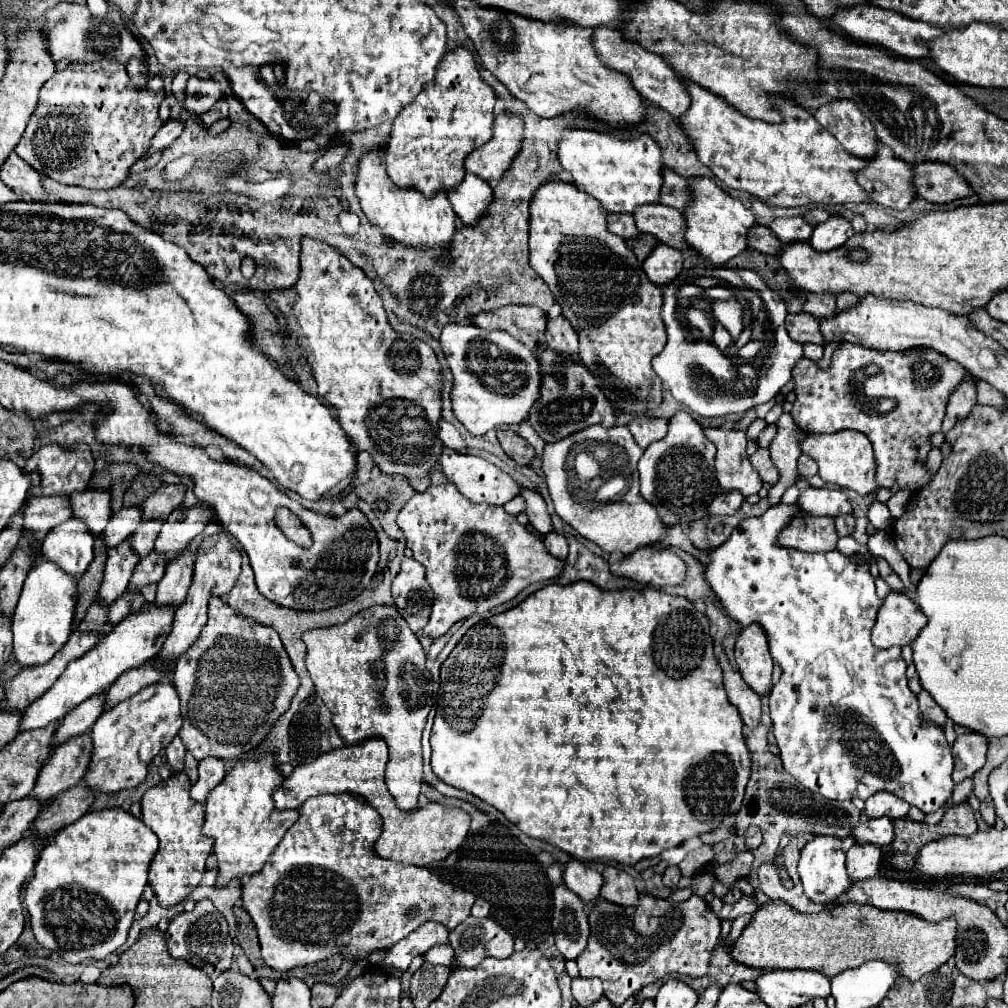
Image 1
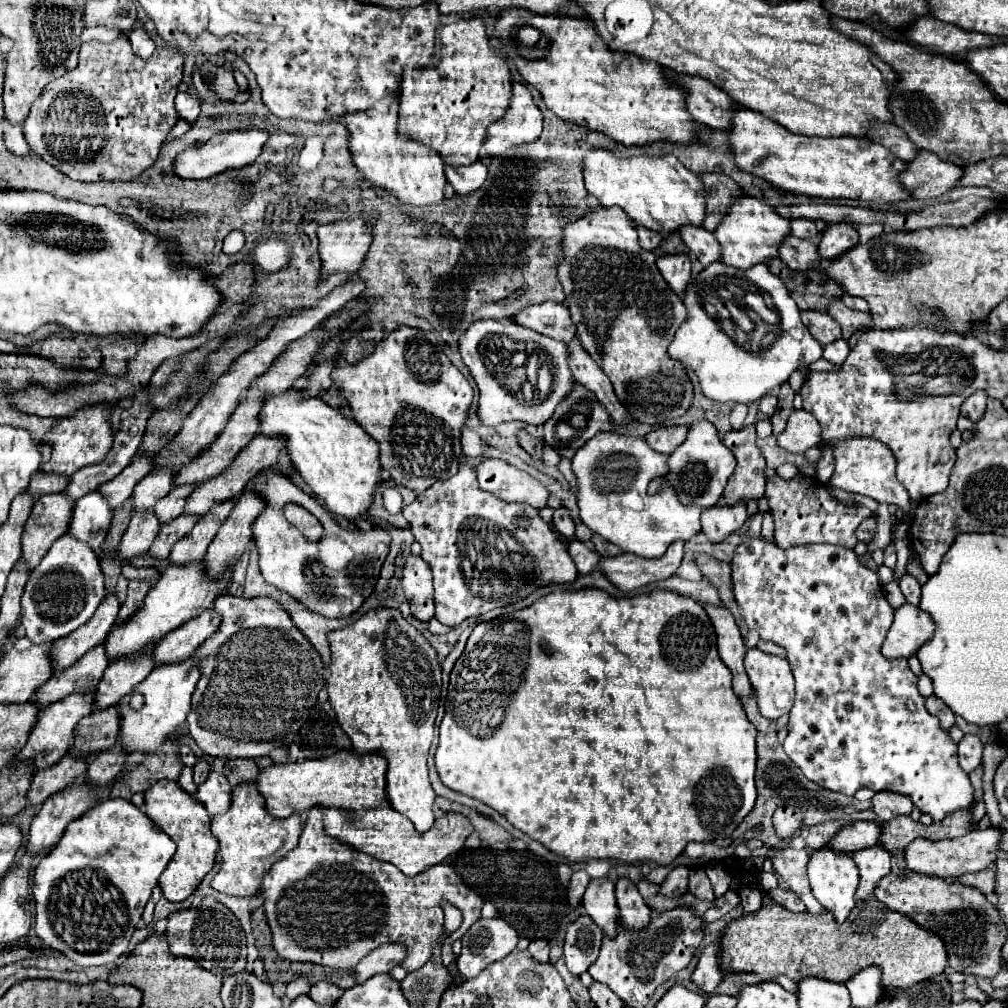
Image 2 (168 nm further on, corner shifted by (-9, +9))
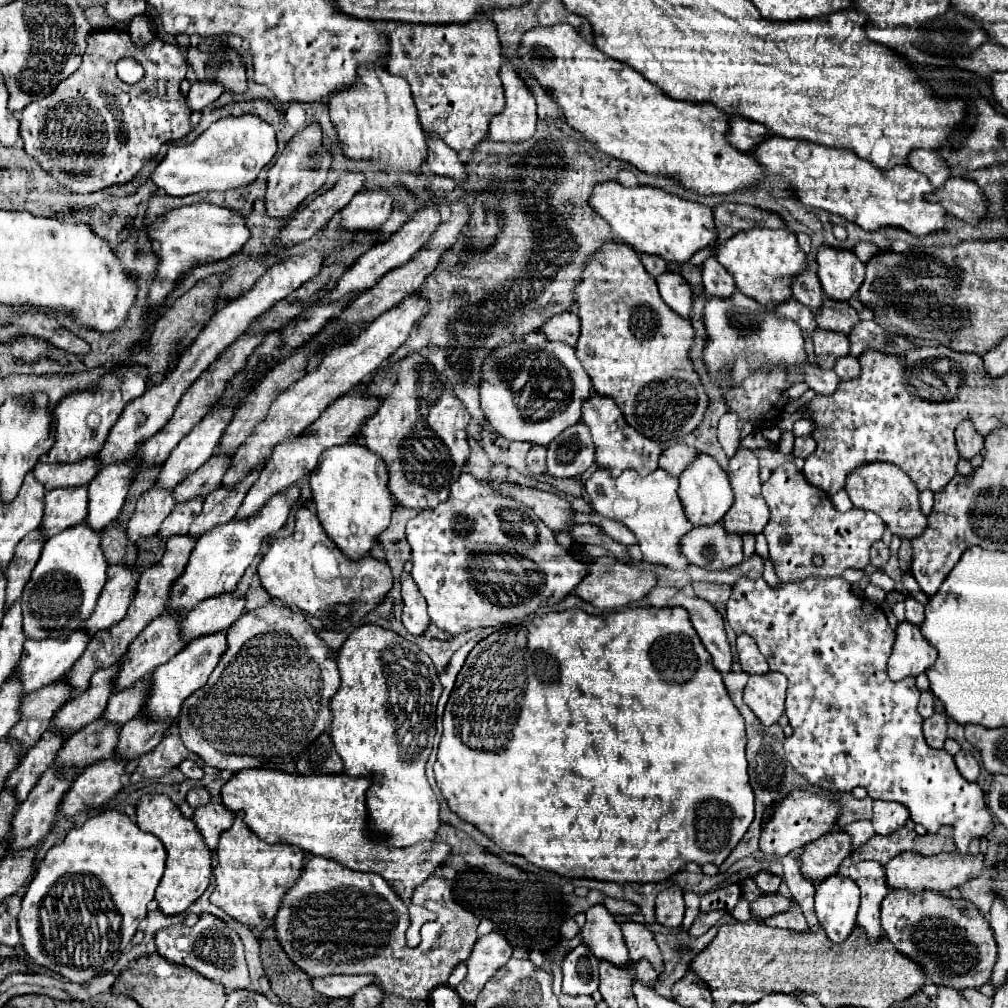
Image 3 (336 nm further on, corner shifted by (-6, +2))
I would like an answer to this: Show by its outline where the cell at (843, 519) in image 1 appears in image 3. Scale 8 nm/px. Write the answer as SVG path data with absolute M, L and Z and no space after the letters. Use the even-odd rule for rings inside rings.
M880 539L874 541L870 549L872 549L872 553L870 553L870 563L872 563L874 567L880 569L880 567L888 561L888 557L890 557L890 549L888 549L888 547L884 545L884 541L880 541Z

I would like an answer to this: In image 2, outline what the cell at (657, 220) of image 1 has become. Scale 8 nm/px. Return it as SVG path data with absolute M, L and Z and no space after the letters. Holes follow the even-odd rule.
M685 226L681 228L681 238L685 240L687 248L691 254L695 254L695 258L707 268L713 262L721 260L721 246L719 242L713 238L711 232L707 232L705 228L693 228L693 226Z

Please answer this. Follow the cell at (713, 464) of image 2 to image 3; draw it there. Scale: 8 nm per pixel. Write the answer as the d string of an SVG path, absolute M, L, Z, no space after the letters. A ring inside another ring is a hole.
M706 453L696 455L696 459L680 473L678 481L680 481L678 497L682 501L682 507L684 507L686 515L694 523L694 527L698 527L698 525L714 525L714 523L722 521L724 513L730 509L730 505L734 501L734 493L732 493L726 471L718 465L718 461L714 457L710 457Z

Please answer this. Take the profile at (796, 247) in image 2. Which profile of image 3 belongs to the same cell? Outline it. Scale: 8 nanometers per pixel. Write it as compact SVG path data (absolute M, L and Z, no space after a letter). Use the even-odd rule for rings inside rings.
M808 267L794 277L792 281L792 293L794 293L794 299L804 303L806 307L810 307L812 311L818 309L818 303L822 303L822 285L820 285L820 279L814 271L810 271Z

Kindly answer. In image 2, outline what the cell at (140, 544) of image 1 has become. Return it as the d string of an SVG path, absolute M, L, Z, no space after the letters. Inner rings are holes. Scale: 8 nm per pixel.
M181 484L181 486L173 486L173 490L161 498L155 504L155 512L159 522L171 522L173 518L177 518L179 514L183 514L185 508L185 498L189 498L189 494L197 488L197 484Z

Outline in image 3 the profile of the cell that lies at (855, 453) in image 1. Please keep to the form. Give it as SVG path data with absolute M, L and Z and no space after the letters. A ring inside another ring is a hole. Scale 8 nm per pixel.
M874 461L874 463L862 463L858 465L844 483L844 491L852 499L854 507L874 511L882 517L882 521L888 525L888 529L898 535L898 537L916 537L924 527L926 527L926 517L920 511L918 503L918 491L914 489L914 483L902 469L896 465L884 463L884 461Z

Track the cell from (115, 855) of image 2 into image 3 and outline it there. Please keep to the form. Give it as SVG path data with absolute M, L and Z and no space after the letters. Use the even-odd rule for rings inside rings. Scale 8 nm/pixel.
M106 809L86 819L84 825L70 829L66 839L60 845L54 845L40 861L22 899L18 927L26 953L38 965L60 973L74 983L84 983L110 971L148 913L146 905L154 899L154 891L164 873L164 861L166 849L162 841L156 835L142 831L126 813Z

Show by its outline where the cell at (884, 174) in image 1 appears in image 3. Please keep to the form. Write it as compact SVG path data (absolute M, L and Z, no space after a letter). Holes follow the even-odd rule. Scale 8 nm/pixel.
M950 177L942 189L926 195L926 201L938 203L948 215L954 215L964 221L978 221L986 213L986 199L980 193L980 187L962 177Z

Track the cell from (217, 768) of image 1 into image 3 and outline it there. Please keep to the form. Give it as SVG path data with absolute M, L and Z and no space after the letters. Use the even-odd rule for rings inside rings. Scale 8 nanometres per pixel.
M210 801L194 811L192 821L196 823L200 833L204 835L206 845L210 849L216 849L218 837L224 829L230 829L230 825L234 821L234 813L230 809L226 809L220 801Z

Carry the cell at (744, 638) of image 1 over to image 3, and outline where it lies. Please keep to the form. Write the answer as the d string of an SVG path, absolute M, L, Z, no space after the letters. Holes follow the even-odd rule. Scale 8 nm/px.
M768 671L764 675L748 675L744 687L744 701L762 725L770 727L784 715L786 701L786 675Z

